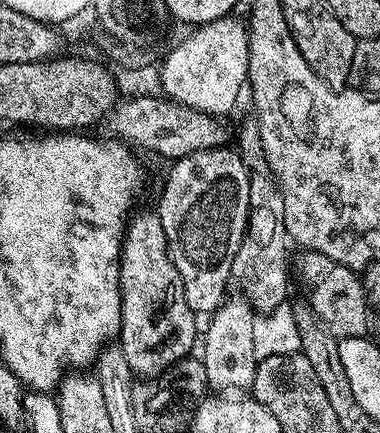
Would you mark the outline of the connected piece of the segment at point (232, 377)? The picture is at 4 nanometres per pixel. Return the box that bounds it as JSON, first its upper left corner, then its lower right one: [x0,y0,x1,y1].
[200,294,256,394]

